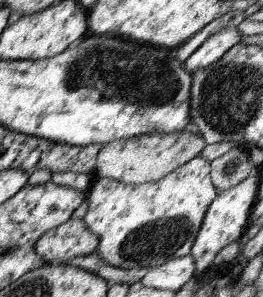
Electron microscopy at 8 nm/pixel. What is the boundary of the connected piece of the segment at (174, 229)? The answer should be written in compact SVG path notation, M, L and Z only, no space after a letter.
M198 156L158 182L126 184L119 180L93 176L92 185L86 191L88 212L83 221L88 231L98 237L98 255L106 264L130 271L142 267L160 267L170 259L189 256L204 215L217 193L211 181L211 163Z

